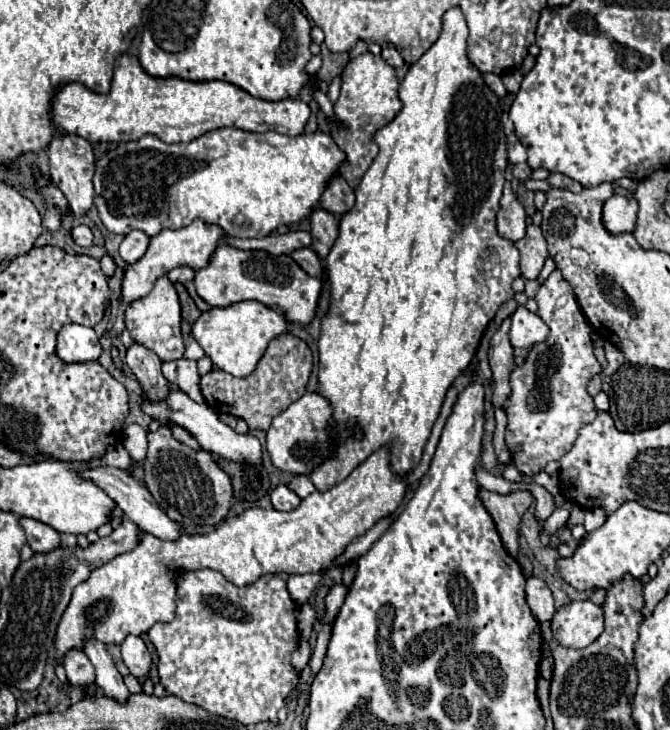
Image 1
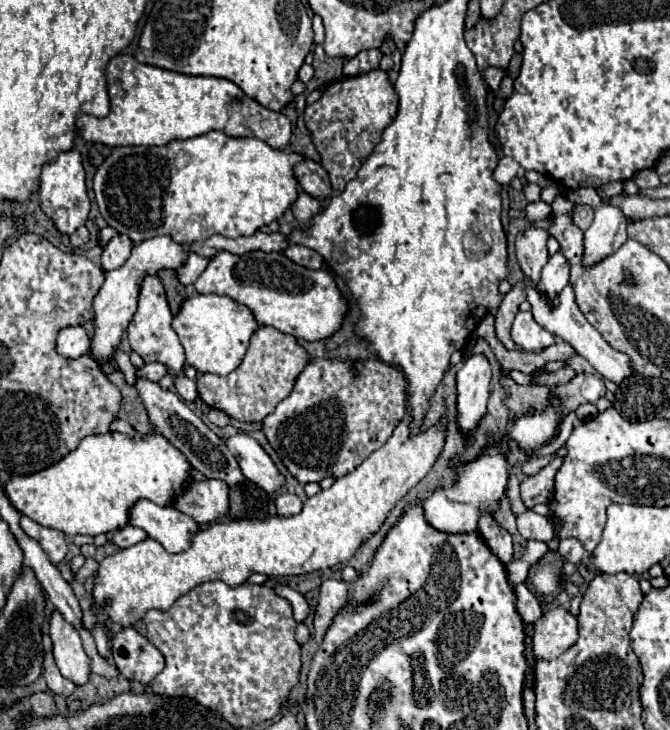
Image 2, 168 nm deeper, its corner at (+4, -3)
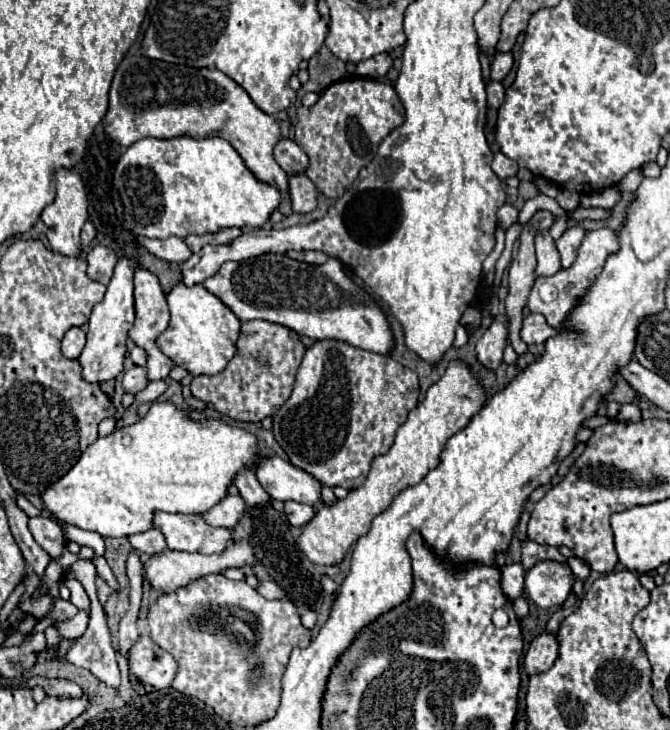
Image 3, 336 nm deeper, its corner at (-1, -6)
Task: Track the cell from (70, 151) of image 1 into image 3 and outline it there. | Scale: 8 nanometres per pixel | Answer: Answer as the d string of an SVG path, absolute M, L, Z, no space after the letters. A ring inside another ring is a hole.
M61 169L55 173L55 183L57 183L57 195L55 195L55 201L53 205L49 205L41 219L47 227L47 239L49 239L49 249L53 253L59 253L59 255L67 255L67 257L77 257L81 253L81 243L79 243L79 233L81 233L81 227L83 223L87 221L89 213L87 213L87 195L85 195L85 187L83 187L83 181L77 173L73 171L67 171L67 169Z

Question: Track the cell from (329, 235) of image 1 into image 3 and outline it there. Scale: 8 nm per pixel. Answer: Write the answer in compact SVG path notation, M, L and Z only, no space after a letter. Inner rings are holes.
M305 173L289 175L289 195L295 213L309 213L317 207L317 189Z

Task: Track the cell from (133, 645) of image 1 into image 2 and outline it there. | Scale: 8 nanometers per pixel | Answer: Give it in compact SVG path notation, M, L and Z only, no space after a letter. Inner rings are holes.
M124 628L114 636L112 656L122 676L142 684L148 684L164 668L164 656L134 628Z

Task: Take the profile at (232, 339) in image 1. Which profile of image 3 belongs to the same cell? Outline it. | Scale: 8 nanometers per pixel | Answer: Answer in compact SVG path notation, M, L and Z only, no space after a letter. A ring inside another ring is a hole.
M177 283L167 293L167 305L171 311L169 327L157 337L157 347L179 367L191 375L217 375L225 369L227 361L235 353L235 341L239 337L241 321L231 309L227 309L213 293L201 283L187 287Z

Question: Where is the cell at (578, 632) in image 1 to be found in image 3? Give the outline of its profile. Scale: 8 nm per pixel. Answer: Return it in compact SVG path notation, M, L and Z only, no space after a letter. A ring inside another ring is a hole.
M543 633L535 637L523 659L523 669L527 675L547 671L557 659L557 639L553 633Z

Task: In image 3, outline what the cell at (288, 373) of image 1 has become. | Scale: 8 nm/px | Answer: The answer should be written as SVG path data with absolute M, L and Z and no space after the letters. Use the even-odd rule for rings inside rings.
M261 319L245 321L241 323L233 359L217 375L193 377L191 393L195 399L213 405L219 413L237 421L261 421L269 415L275 415L277 409L289 399L303 353L305 345L289 327Z

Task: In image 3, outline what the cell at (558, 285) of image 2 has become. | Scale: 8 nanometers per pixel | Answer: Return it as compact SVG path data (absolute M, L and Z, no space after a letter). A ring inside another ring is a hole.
M569 227L559 239L557 239L557 249L561 253L561 265L565 269L565 265L571 265L577 257L577 249L585 237L585 229L583 227Z

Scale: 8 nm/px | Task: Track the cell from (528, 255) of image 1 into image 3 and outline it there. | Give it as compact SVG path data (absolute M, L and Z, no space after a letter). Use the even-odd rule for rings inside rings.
M549 231L537 233L535 251L537 251L537 275L553 275L557 273L557 269L561 269L559 251Z

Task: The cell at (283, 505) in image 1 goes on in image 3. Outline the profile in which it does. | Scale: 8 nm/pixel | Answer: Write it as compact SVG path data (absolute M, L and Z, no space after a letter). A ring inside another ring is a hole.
M285 501L285 515L293 527L303 527L313 519L315 511L311 505L303 505L297 501Z

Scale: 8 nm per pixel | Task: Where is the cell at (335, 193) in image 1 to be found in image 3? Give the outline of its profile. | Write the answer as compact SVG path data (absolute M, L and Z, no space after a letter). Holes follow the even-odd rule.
M279 139L273 149L273 155L275 155L275 161L287 173L303 173L307 169L309 157L305 157L303 149L291 139Z

